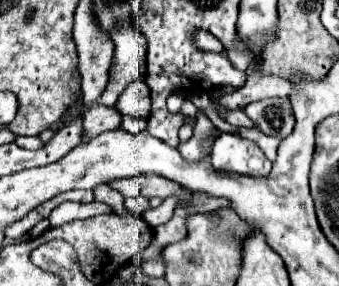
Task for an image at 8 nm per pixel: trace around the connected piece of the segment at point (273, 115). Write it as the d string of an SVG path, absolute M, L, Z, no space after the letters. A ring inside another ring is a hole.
M268 98L252 102L244 108L246 116L268 136L286 138L294 130L294 112L288 100Z

